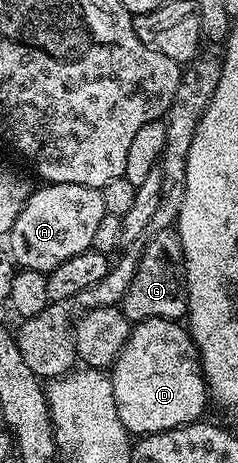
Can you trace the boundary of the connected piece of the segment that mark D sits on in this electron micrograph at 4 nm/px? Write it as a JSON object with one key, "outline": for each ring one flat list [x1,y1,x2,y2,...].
{"outline":[[150,317,135,324,128,335,126,345,118,353,116,362,110,368,114,402,118,418,132,437,143,437,178,429,187,423,195,423,207,407,210,407,208,386,204,370,200,367,200,354,194,345,192,335,183,322,162,317]]}

